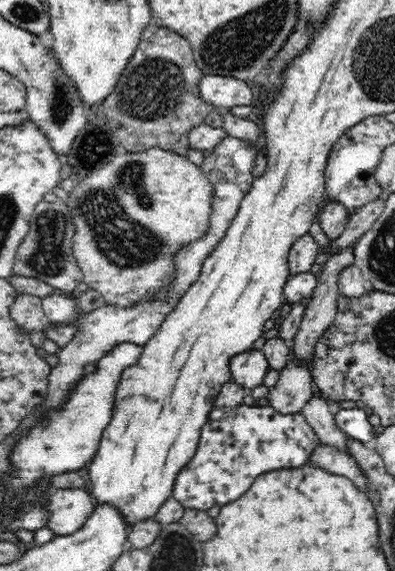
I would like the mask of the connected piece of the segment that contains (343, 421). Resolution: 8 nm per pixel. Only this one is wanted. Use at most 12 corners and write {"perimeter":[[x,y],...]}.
{"perimeter":[[359,407],[334,410],[348,437],[372,445],[378,434]]}

